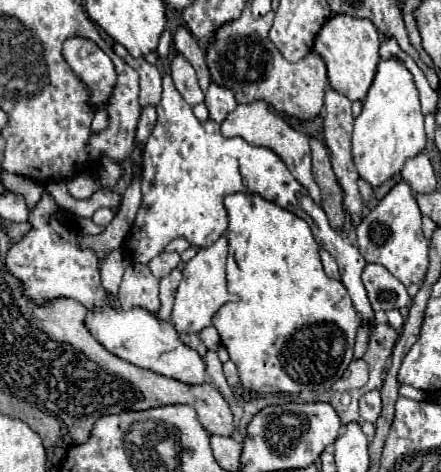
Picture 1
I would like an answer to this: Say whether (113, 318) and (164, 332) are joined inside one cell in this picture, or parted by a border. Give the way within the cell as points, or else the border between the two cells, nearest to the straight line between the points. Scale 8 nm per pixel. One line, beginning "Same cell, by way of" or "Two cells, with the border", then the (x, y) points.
Same cell, by way of (138, 326)

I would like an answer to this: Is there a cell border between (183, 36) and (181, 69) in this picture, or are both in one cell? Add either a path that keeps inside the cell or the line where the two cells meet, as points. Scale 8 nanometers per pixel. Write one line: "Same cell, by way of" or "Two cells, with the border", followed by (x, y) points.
Two cells, with the border (176, 53), (184, 55), (194, 66), (200, 87), (205, 92)

